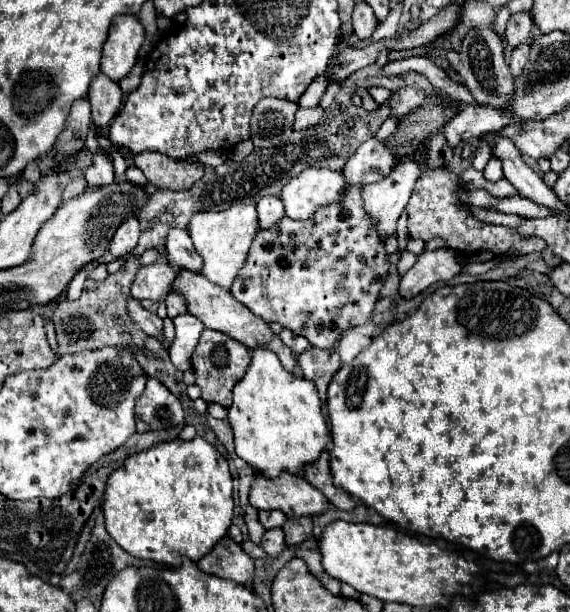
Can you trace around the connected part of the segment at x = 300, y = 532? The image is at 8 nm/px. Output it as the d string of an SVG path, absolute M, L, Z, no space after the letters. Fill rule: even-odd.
M286 518L282 530L286 534L286 544L296 546L296 544L302 544L310 536L312 520L310 518Z

